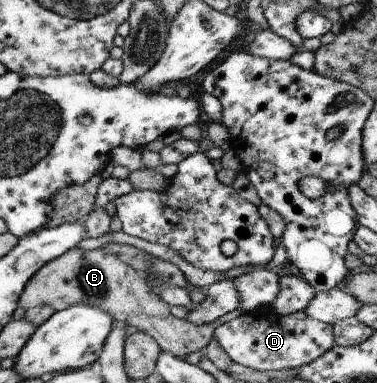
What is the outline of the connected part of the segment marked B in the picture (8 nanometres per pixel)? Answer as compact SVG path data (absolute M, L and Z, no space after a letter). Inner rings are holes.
M72 248L48 261L24 285L16 307L27 309L48 305L55 312L72 305L88 305L102 309L114 324L123 324L130 331L141 331L156 341L162 352L184 359L188 353L204 349L213 337L216 321L196 327L185 319L174 317L169 305L164 303L142 276L130 265L124 265L116 255L102 248L84 250Z

